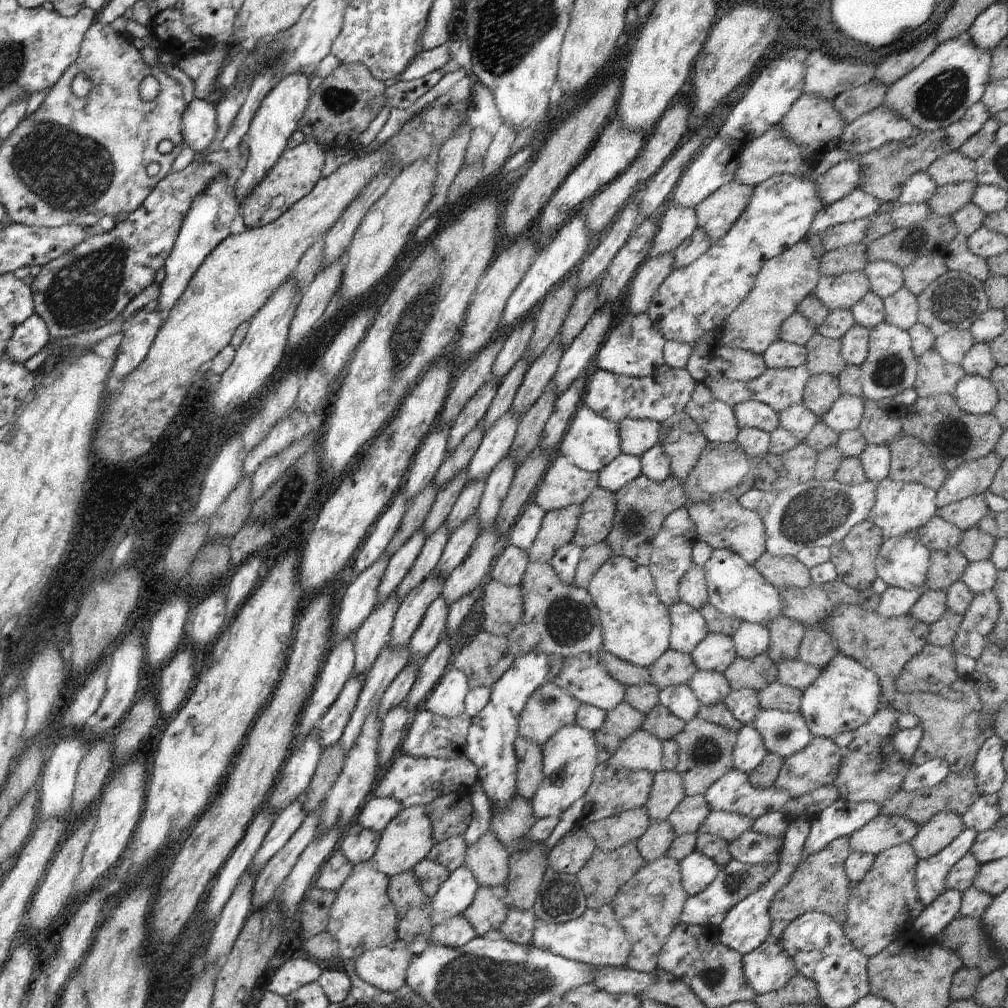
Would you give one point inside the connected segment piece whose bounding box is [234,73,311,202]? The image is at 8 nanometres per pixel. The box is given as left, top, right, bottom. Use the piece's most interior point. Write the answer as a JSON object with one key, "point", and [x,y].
{"point":[280,112]}

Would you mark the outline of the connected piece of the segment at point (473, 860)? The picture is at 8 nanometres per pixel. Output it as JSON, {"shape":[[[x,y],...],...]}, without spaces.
{"shape":[[[488,828],[476,844],[467,846],[465,867],[474,874],[479,886],[502,887],[510,874],[509,855],[492,828]]]}

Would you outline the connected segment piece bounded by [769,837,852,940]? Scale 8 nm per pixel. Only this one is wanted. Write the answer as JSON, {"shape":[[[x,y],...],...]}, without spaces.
{"shape":[[[841,837],[828,844],[821,852],[806,856],[805,860],[798,864],[790,881],[776,894],[770,905],[769,916],[772,922],[770,935],[779,940],[784,930],[796,918],[811,911],[832,916],[842,926],[846,924],[852,883],[846,875],[845,863],[851,852],[849,838]]]}

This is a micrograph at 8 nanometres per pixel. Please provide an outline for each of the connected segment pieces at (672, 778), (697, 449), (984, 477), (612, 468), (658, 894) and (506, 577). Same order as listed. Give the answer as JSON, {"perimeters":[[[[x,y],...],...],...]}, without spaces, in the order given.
{"perimeters":[[[[661,771],[653,774],[653,784],[645,808],[649,820],[667,821],[668,816],[685,798],[683,779],[675,771]]],[[[685,410],[671,415],[660,424],[658,444],[669,457],[671,473],[680,481],[686,482],[695,470],[708,441]]],[[[991,453],[989,456],[978,458],[973,462],[966,462],[948,474],[937,491],[935,499],[937,508],[942,509],[948,504],[967,497],[986,493],[992,485],[1001,462],[1000,458]]],[[[621,453],[599,473],[599,487],[618,492],[642,475],[641,458]]],[[[669,857],[648,863],[624,884],[609,905],[616,921],[628,934],[632,951],[628,968],[640,973],[654,973],[662,946],[667,942],[673,929],[680,924],[679,919],[688,896],[682,887],[680,864]]],[[[505,544],[493,562],[490,576],[506,586],[520,585],[529,562],[528,551]]]]}

